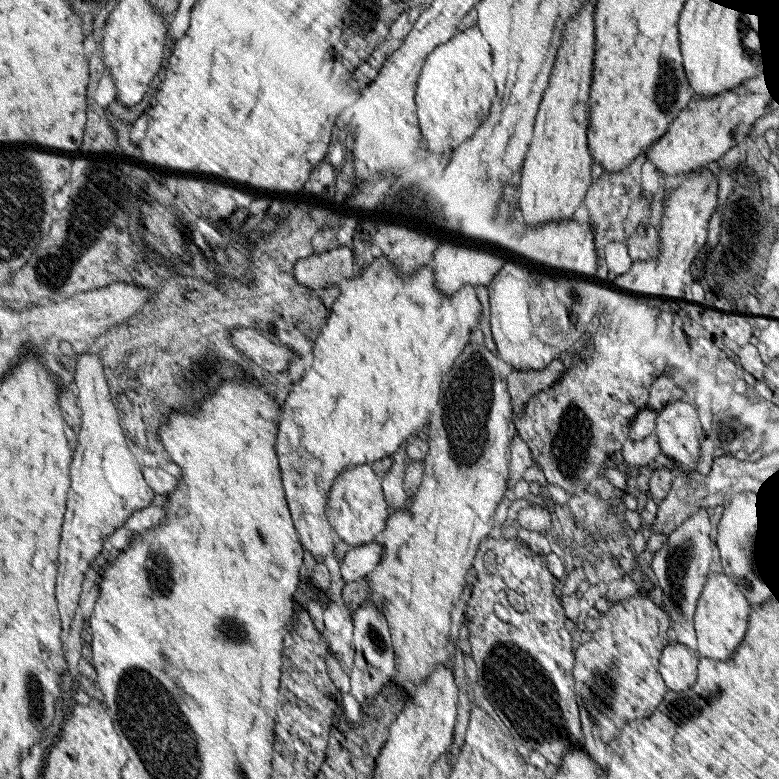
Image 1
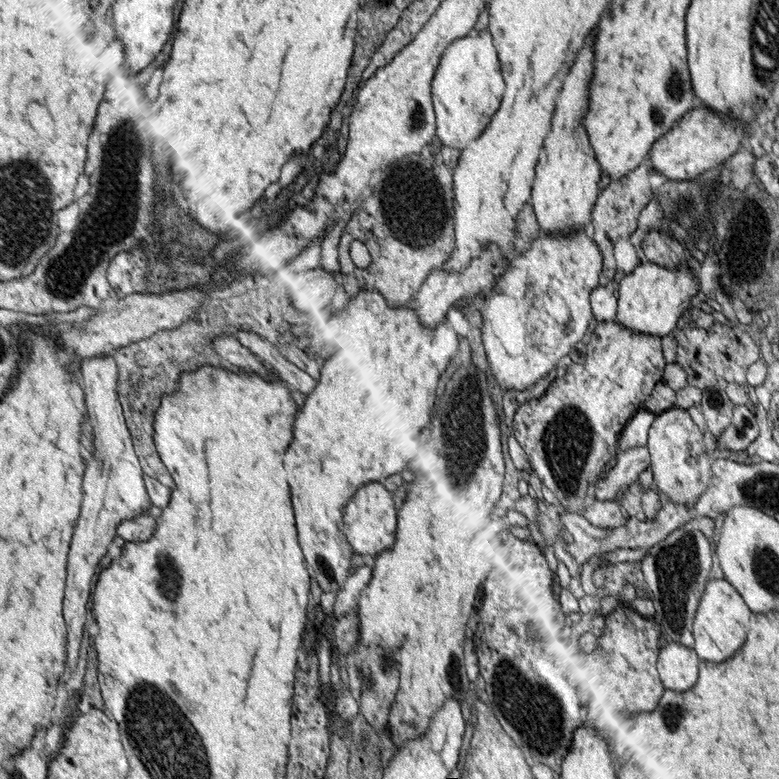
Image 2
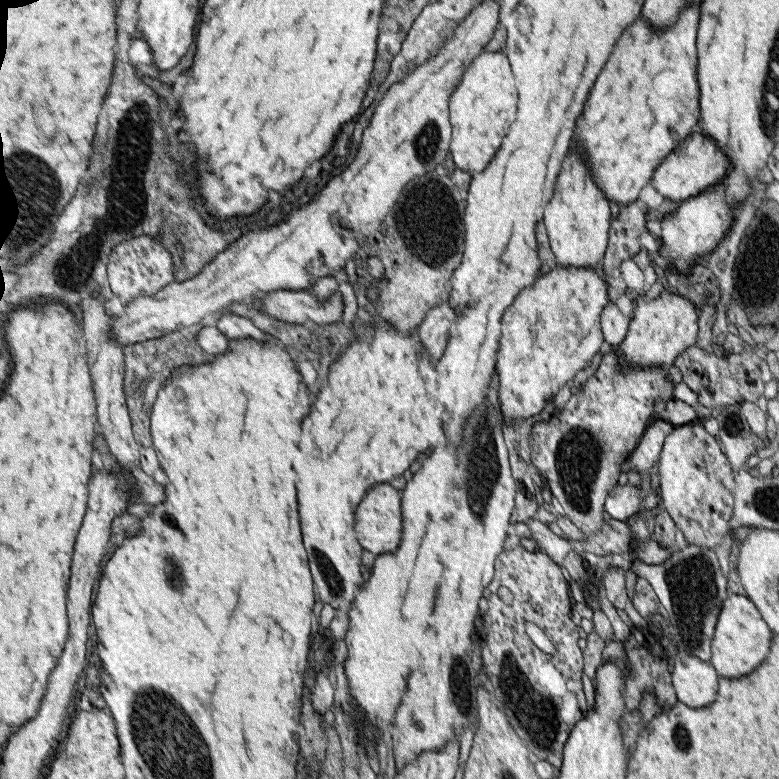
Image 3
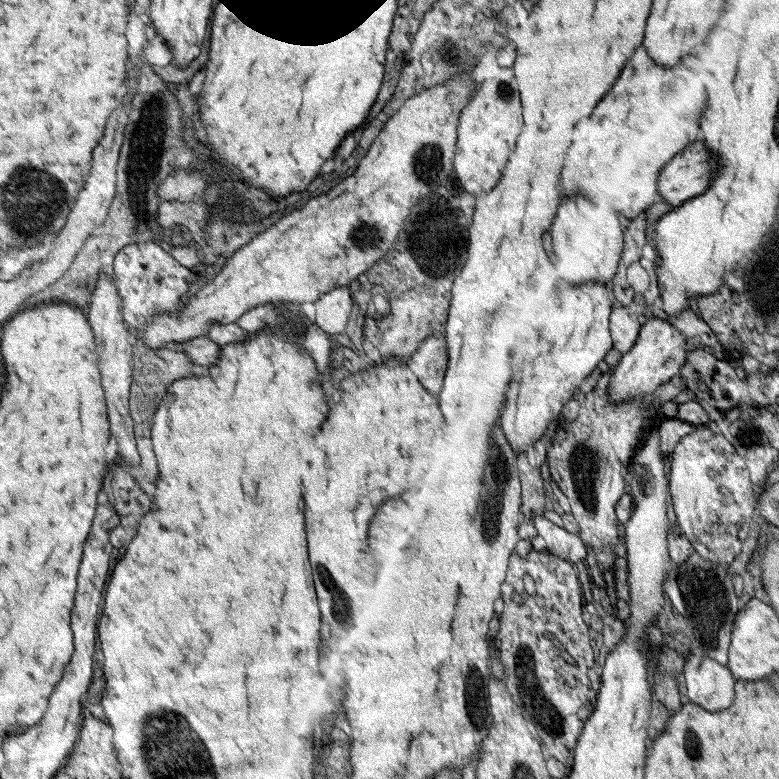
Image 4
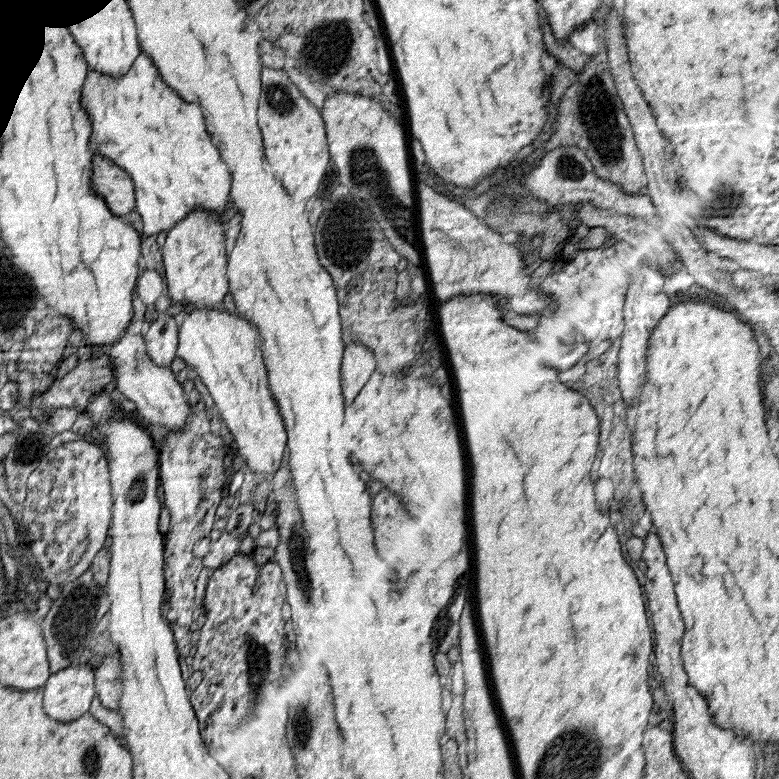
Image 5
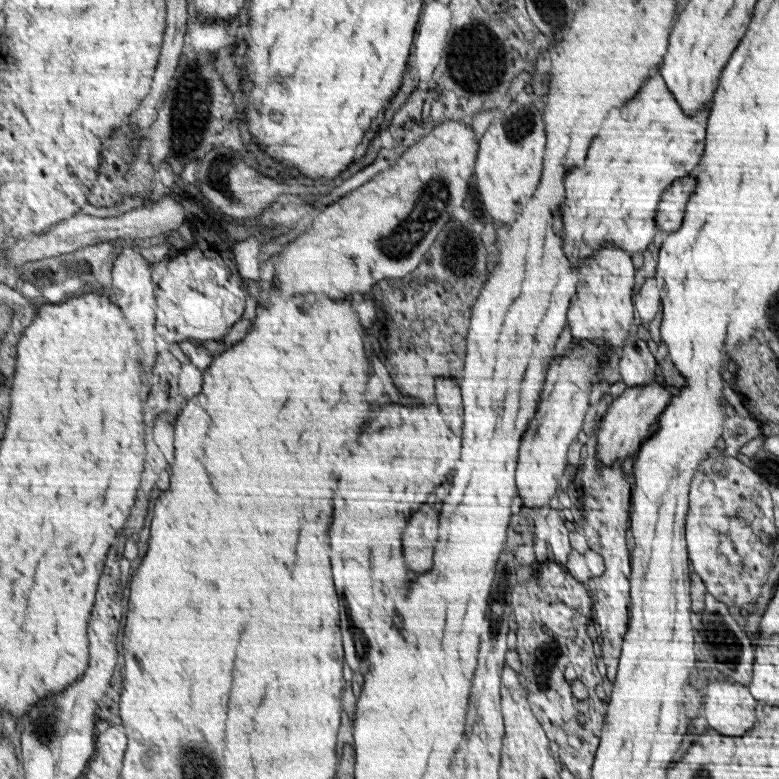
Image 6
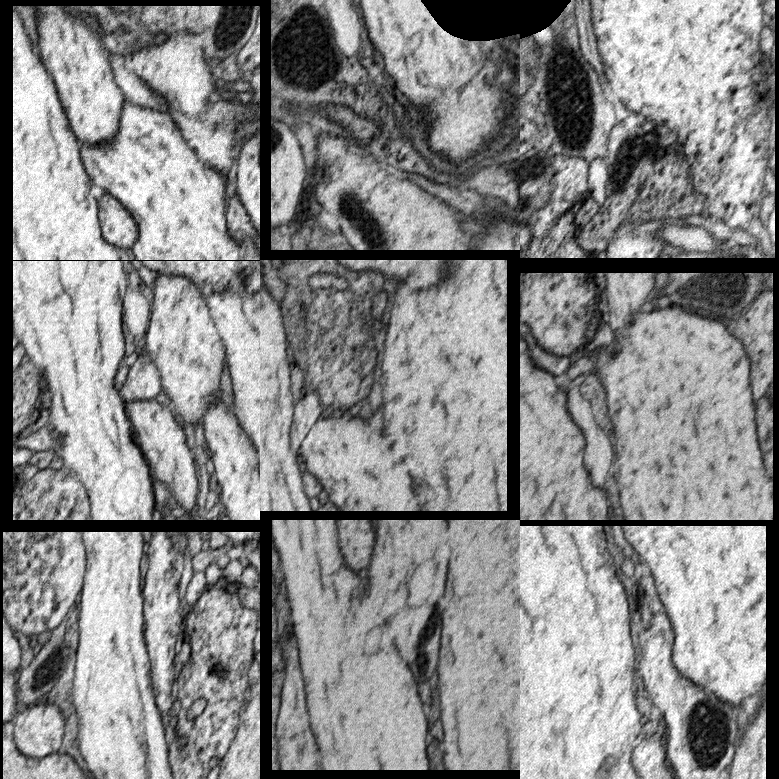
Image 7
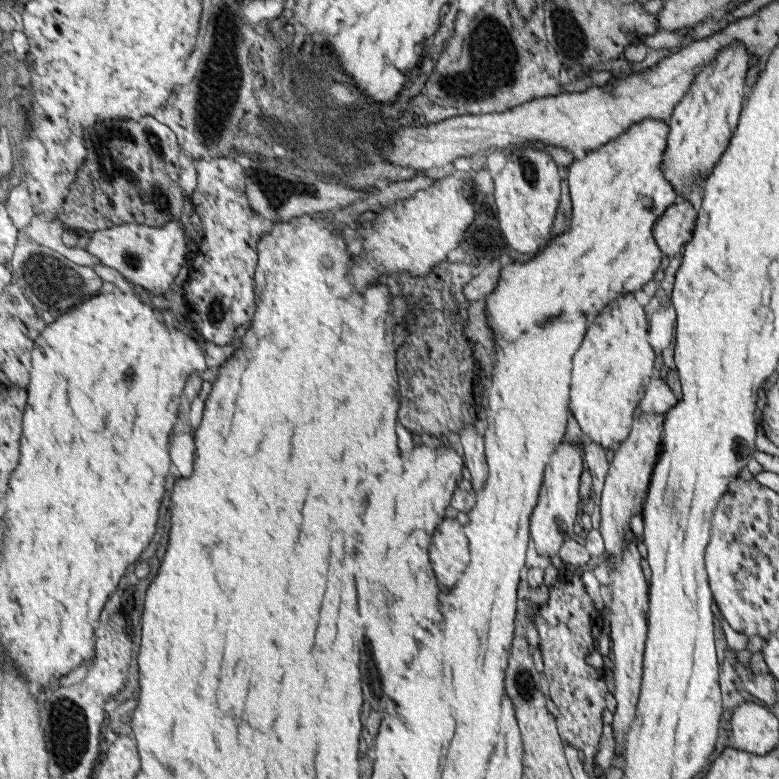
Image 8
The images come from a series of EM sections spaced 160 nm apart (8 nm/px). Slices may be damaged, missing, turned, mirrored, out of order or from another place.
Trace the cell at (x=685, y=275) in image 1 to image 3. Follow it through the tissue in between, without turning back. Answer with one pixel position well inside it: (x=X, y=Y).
(x=661, y=329)

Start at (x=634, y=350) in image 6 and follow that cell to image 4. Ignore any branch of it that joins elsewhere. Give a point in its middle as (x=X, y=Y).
(x=624, y=326)

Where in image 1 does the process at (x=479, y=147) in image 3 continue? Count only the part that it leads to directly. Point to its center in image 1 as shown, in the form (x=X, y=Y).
(x=455, y=95)

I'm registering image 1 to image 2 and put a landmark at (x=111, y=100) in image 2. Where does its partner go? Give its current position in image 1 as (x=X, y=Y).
(x=107, y=115)

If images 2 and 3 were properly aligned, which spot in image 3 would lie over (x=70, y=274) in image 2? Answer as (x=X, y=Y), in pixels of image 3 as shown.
(x=64, y=267)

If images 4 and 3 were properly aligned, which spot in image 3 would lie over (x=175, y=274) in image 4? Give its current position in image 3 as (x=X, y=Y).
(x=179, y=268)

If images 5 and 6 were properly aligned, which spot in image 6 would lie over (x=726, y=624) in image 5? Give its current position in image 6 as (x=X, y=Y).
(x=39, y=617)

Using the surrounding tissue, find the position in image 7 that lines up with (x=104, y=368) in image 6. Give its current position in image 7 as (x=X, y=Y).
(x=667, y=381)

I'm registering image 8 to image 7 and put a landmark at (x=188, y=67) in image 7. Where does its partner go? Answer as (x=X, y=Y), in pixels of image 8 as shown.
(x=602, y=62)

